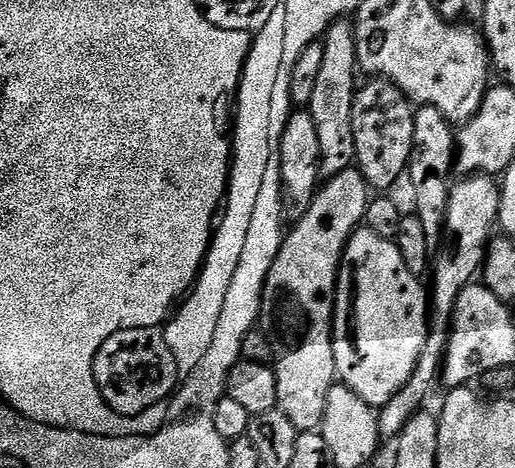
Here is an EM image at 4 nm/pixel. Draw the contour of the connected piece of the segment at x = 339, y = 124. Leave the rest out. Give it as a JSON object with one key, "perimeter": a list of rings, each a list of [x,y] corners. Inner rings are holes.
{"perimeter":[[[349,18],[336,20],[325,31],[323,37],[323,62],[316,75],[315,90],[307,105],[311,118],[315,118],[315,127],[319,134],[319,154],[321,155],[321,174],[328,178],[343,174],[343,170],[354,167],[355,126],[351,122],[353,103],[359,87],[359,69],[357,66],[357,47],[355,46],[354,21]]]}

